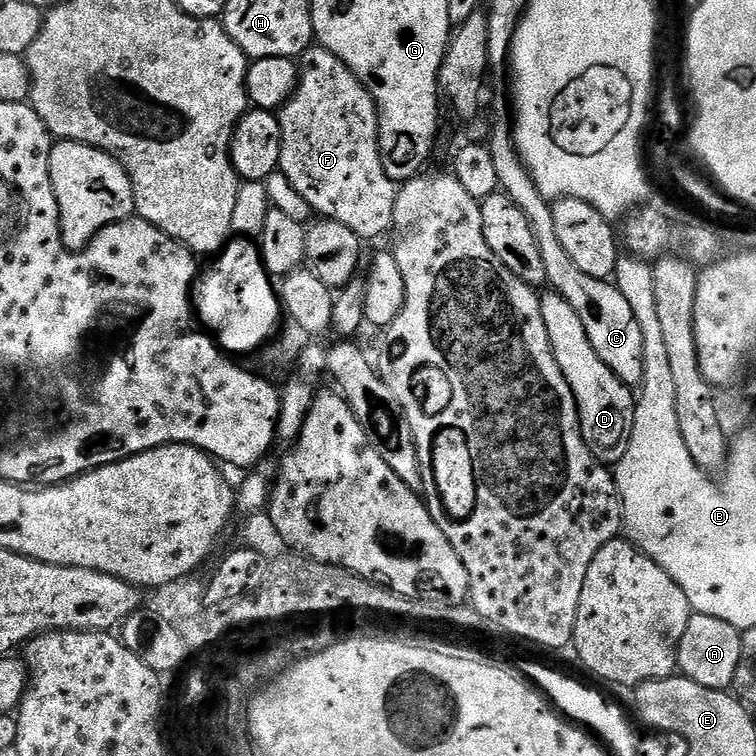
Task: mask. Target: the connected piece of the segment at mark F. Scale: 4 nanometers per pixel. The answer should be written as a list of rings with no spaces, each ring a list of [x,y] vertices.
[[[319,46],[309,48],[302,57],[302,71],[299,73],[299,84],[296,87],[296,91],[279,109],[278,117],[281,126],[281,160],[278,170],[282,174],[286,174],[286,178],[290,178],[290,186],[294,186],[294,190],[298,190],[298,194],[302,194],[302,198],[306,198],[306,202],[310,202],[313,213],[319,214],[326,220],[342,222],[342,226],[348,226],[350,230],[354,230],[354,234],[358,234],[361,241],[364,242],[374,239],[375,236],[382,235],[387,228],[389,231],[393,227],[392,219],[396,213],[398,184],[397,181],[388,177],[386,170],[382,166],[380,115],[376,113],[376,103],[372,100],[372,95],[364,89],[360,79],[341,60],[334,58],[334,54],[330,54]]]

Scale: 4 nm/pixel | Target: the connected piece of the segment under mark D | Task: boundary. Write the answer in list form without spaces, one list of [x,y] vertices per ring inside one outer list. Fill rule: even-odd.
[[[548,290],[540,296],[540,305],[542,322],[546,322],[546,334],[550,334],[550,346],[554,350],[554,362],[558,362],[558,370],[562,370],[574,394],[582,438],[597,462],[604,466],[615,466],[630,446],[637,397],[633,389],[622,383],[614,370],[610,370],[610,366],[606,366],[606,362],[594,354],[594,346],[590,346],[590,338],[586,338],[582,318],[578,318],[574,306],[570,306],[566,298]]]

